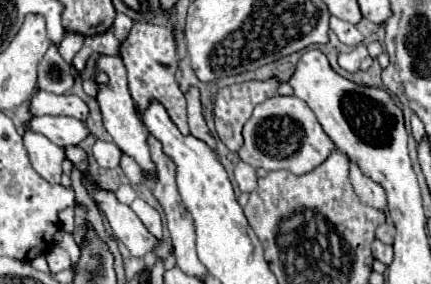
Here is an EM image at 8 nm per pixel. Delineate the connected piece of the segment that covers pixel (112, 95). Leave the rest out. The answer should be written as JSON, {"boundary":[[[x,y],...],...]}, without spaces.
{"boundary":[[[101,55],[97,59],[97,71],[105,71],[109,75],[109,79],[111,79],[109,85],[99,85],[99,95],[97,95],[101,113],[103,113],[105,129],[109,131],[113,141],[123,149],[123,153],[133,157],[137,161],[137,165],[145,171],[145,175],[153,177],[157,169],[155,169],[155,163],[151,161],[151,151],[149,151],[149,143],[147,143],[147,131],[141,125],[139,117],[135,115],[135,103],[133,103],[129,87],[127,87],[127,71],[125,71],[125,65],[123,65],[123,59],[119,55],[113,55],[113,57]]]}

